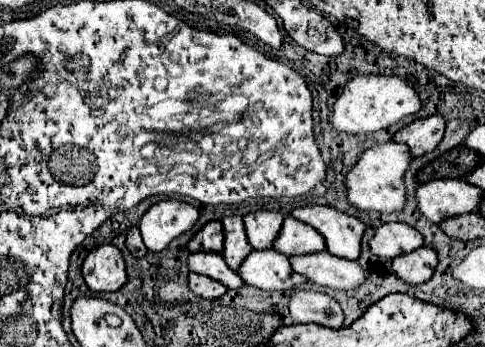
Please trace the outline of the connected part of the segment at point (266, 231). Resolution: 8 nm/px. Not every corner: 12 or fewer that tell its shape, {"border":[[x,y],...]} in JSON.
{"border":[[278,211],[244,217],[254,249],[270,249],[282,227]]}

